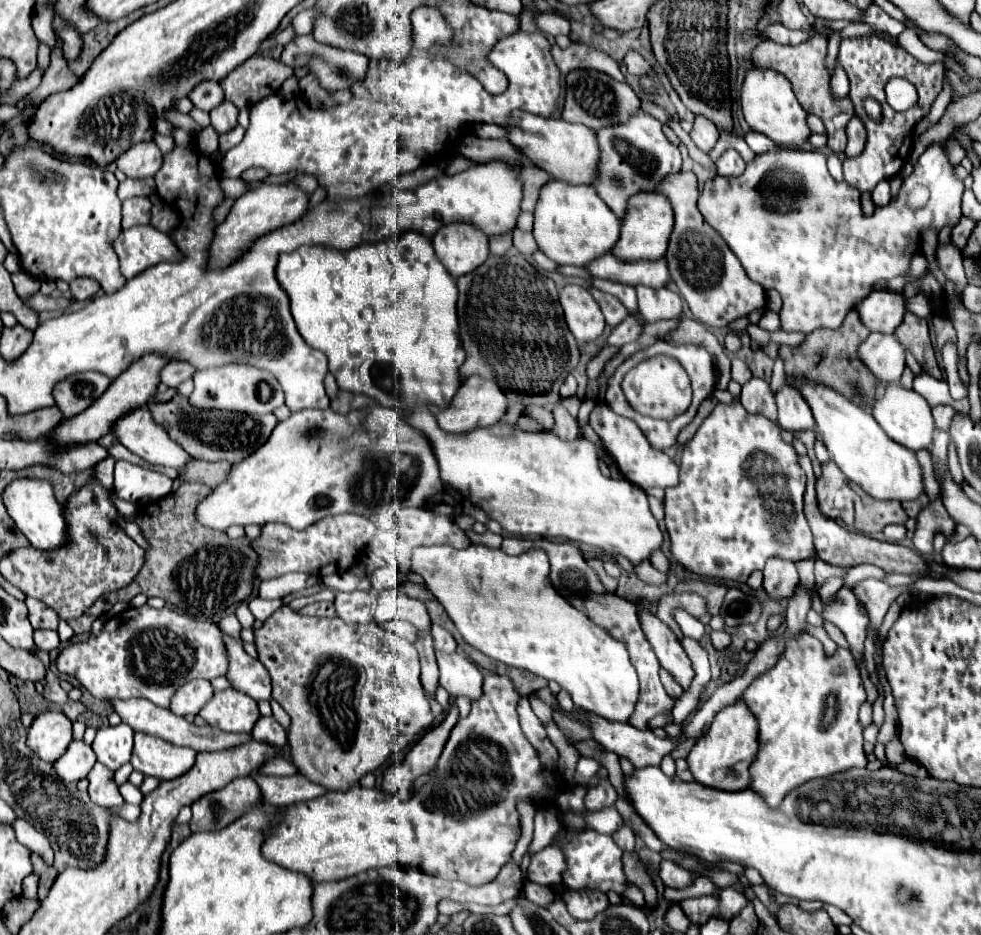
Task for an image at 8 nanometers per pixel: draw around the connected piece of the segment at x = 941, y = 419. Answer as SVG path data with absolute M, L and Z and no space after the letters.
M937 405L937 407L933 407L933 419L935 419L937 431L947 431L947 433L949 433L951 419L953 419L957 413L959 413L959 411L955 411L951 405Z

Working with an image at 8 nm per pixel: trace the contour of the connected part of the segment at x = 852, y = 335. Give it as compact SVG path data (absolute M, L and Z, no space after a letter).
M851 311L839 329L819 329L819 333L807 335L807 339L795 347L781 345L779 359L785 365L785 375L795 377L797 373L803 373L809 381L823 383L849 399L857 399L859 407L871 409L871 403L875 401L875 379L871 377L871 373L867 373L867 367L863 367L861 361L855 357L859 341L863 341L867 335L869 331L859 321L859 315Z

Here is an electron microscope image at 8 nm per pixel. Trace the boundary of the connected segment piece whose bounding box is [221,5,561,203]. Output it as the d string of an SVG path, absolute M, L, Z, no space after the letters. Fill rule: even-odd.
M429 5L417 7L417 9L411 13L411 25L413 25L413 35L411 35L413 47L411 47L411 55L409 55L403 63L395 63L395 67L393 67L393 91L387 91L387 93L393 93L391 97L379 97L379 101L371 101L371 99L351 99L351 101L345 103L345 105L335 105L335 107L329 107L329 109L315 109L315 107L307 105L307 103L301 101L301 99L285 99L285 97L281 97L279 93L269 95L269 97L261 99L259 103L255 103L255 105L251 107L251 125L249 125L249 129L247 129L247 133L245 133L245 139L243 139L237 147L229 149L229 151L223 155L223 161L221 161L221 177L239 177L239 175L241 175L245 169L249 169L249 167L263 167L265 171L275 173L275 175L293 173L293 171L295 171L295 173L307 173L307 175L313 175L313 177L317 179L319 187L323 187L323 189L327 191L327 197L325 197L325 199L327 199L329 203L341 203L341 201L365 197L365 195L377 191L381 185L391 183L391 181L397 179L399 175L411 173L411 171L419 169L423 163L437 159L437 157L445 151L447 143L453 143L453 141L459 139L459 131L461 131L463 125L495 123L495 125L499 125L499 127L507 127L507 125L511 123L511 113L517 111L517 109L519 109L519 111L533 113L533 115L541 115L541 117L553 117L553 115L555 115L555 111L557 111L557 101L559 101L559 93L561 93L561 71L557 69L557 65L555 65L555 61L553 61L553 57L551 57L551 43L547 41L547 37L545 37L543 33L525 33L525 31L517 31L517 33L513 33L513 35L509 35L509 37L499 39L499 41L493 45L493 49L487 53L487 61L489 61L493 67L497 67L499 71L503 71L503 73L507 75L509 87L507 87L507 91L501 93L501 95L489 95L489 93L483 89L483 85L479 83L479 79L475 79L469 71L465 71L463 67L457 67L457 65L455 65L453 61L449 61L445 55L433 55L433 53L431 53L433 47L449 49L449 47L453 45L453 41L455 41L455 31L451 29L451 25L445 21L443 13L441 13L437 7L429 7Z

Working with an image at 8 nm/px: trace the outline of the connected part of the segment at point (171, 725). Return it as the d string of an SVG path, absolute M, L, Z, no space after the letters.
M133 699L133 701L111 701L111 705L115 707L115 711L119 713L119 717L123 719L123 723L131 725L133 731L141 731L141 733L147 733L147 735L155 735L163 741L169 741L173 745L179 745L179 747L191 747L195 749L197 753L209 753L209 751L223 751L223 749L231 749L231 747L237 747L237 745L243 745L247 741L251 741L253 737L249 733L223 733L211 725L195 725L195 723L189 723L185 721L183 717L171 713L169 709L163 709L163 707L157 707L153 705L151 701L147 699Z

